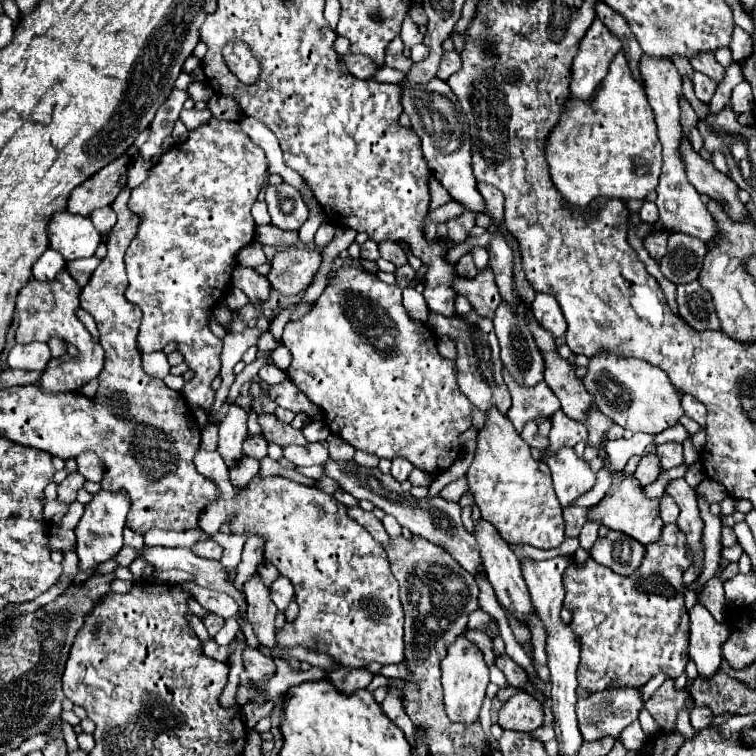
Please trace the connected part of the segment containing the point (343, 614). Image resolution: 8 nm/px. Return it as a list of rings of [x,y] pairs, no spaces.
[[[199,450],[195,456],[195,466],[199,472],[209,476],[221,488],[221,500],[205,508],[199,528],[207,534],[219,532],[223,522],[229,522],[233,534],[261,536],[265,540],[265,560],[271,562],[281,576],[287,576],[295,586],[295,600],[299,604],[299,616],[277,630],[277,644],[281,648],[303,646],[311,652],[321,652],[331,656],[339,666],[361,668],[369,662],[397,664],[405,660],[405,640],[403,640],[403,606],[399,598],[399,584],[391,574],[387,552],[357,520],[347,514],[347,506],[337,502],[335,496],[305,486],[281,476],[255,476],[243,488],[237,488],[229,480],[227,464],[221,460],[219,452]]]

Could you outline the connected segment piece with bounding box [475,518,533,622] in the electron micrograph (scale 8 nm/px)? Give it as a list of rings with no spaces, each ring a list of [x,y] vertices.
[[[483,518],[475,524],[475,540],[477,540],[477,544],[479,544],[483,568],[485,568],[485,572],[487,572],[489,582],[491,582],[493,588],[495,588],[495,594],[497,594],[499,604],[505,606],[509,612],[513,612],[519,620],[527,622],[527,616],[529,616],[529,612],[533,610],[533,604],[531,604],[531,600],[529,600],[527,584],[525,584],[523,576],[521,576],[519,560],[517,560],[515,552],[511,550],[509,542],[499,534],[499,530],[497,530],[489,520],[483,520]]]

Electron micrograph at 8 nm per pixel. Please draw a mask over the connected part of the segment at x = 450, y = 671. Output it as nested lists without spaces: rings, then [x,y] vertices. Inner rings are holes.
[[[459,636],[451,648],[447,648],[447,656],[441,660],[441,684],[445,694],[445,712],[451,722],[461,722],[465,726],[471,726],[477,722],[485,690],[489,684],[489,670],[483,660],[481,650],[469,642],[465,636]]]

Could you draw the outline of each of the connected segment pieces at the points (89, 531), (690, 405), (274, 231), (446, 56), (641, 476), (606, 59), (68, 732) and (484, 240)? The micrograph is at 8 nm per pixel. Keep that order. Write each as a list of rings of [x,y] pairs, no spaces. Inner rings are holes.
[[[99,490],[97,494],[93,494],[93,500],[89,504],[85,504],[85,512],[75,528],[77,556],[79,556],[79,566],[81,566],[81,572],[75,582],[87,580],[93,574],[93,568],[97,564],[109,560],[113,554],[117,554],[121,550],[127,512],[129,512],[129,496],[125,496],[125,490],[119,490],[119,492]]]
[[[683,394],[681,398],[681,404],[683,404],[683,410],[689,418],[693,418],[697,424],[705,426],[705,420],[707,420],[707,408],[697,400],[693,398],[691,394]]]
[[[257,226],[257,242],[261,244],[273,244],[273,246],[295,246],[299,242],[297,232],[283,232],[277,226]]]
[[[453,50],[453,52],[443,52],[443,58],[441,58],[441,66],[439,66],[439,72],[437,76],[441,80],[447,80],[451,74],[455,74],[457,70],[461,68],[461,58],[459,54]]]
[[[651,452],[651,454],[645,454],[645,456],[641,458],[641,462],[639,462],[637,470],[635,470],[635,478],[637,478],[643,486],[647,486],[647,484],[651,484],[651,482],[659,476],[659,472],[661,472],[659,456],[657,456],[657,452]]]
[[[593,20],[591,28],[579,42],[577,56],[571,66],[571,96],[579,100],[589,100],[601,80],[609,72],[609,64],[621,50],[621,42],[601,24]]]
[[[63,722],[63,724],[61,724],[61,730],[63,730],[63,738],[65,738],[65,742],[67,742],[69,752],[71,752],[71,750],[77,750],[77,748],[79,748],[79,746],[77,746],[77,734],[75,734],[73,726],[71,726],[69,722]]]
[[[486,231],[478,237],[467,237],[464,242],[458,244],[448,252],[445,261],[450,264],[455,264],[462,256],[468,253],[471,248],[485,246],[492,239],[493,234],[489,231]]]

